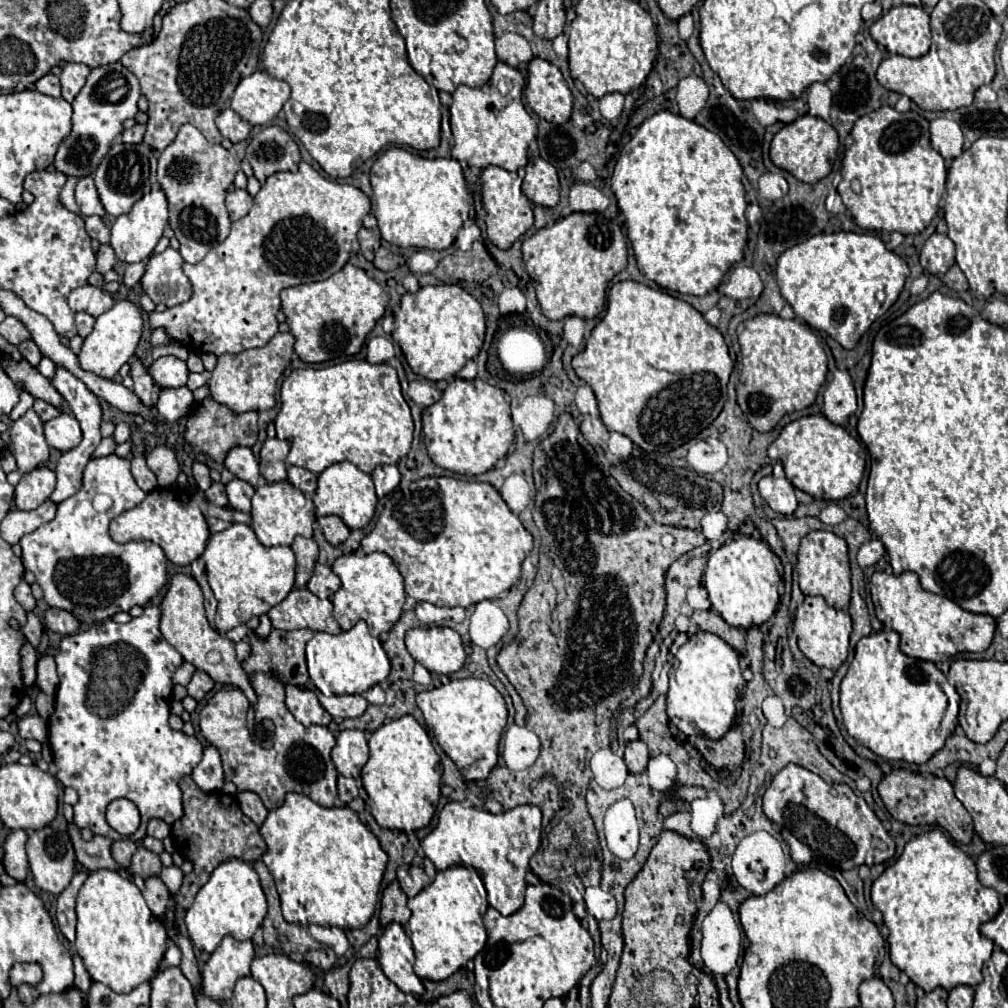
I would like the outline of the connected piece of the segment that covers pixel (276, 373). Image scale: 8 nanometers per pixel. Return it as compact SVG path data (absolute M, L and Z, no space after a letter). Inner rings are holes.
M278 332L264 348L252 348L252 350L244 350L238 354L222 354L208 380L210 396L218 404L228 406L236 414L250 412L250 410L260 412L260 410L274 408L276 384L278 384L278 378L284 374L284 370L290 364L292 346L294 346L294 336L290 332L286 332L286 334Z

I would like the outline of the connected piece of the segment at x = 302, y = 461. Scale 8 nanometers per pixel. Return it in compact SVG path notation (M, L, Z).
M348 360L326 368L304 368L292 370L292 374L282 382L280 388L282 408L274 420L278 438L290 444L290 454L286 464L306 468L314 474L324 472L336 462L352 462L362 472L372 474L380 464L398 464L412 444L414 422L410 416L410 406L406 404L396 370L390 364L370 364L366 360Z

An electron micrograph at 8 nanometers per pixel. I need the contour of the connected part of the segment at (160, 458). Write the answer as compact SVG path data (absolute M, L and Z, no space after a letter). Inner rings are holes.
M156 446L148 454L146 464L156 474L156 480L158 480L158 486L160 488L174 488L174 486L178 486L180 466L178 466L176 456L174 456L174 452L170 448Z

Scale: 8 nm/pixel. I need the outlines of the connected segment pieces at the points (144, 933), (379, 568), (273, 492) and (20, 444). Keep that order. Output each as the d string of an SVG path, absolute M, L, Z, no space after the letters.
M112 870L90 872L76 898L76 914L78 914L78 926L76 926L74 946L76 952L82 956L84 966L94 982L102 982L110 986L114 992L130 992L138 984L148 982L154 976L166 952L166 930L164 924L156 916L152 916L144 896L140 894L140 890L132 880Z
M382 552L348 554L348 556L340 556L334 562L332 570L342 582L340 590L332 596L334 616L336 616L336 622L340 624L340 628L350 630L352 626L356 626L358 620L366 620L372 636L390 632L392 626L398 622L404 600L406 600L404 580L402 580L402 574L398 572L396 564L392 562L392 558Z
M288 480L276 484L264 484L256 488L252 498L252 530L264 546L290 546L294 536L312 536L312 524L316 520L316 506L312 498L306 498Z
M32 408L20 420L12 422L10 438L12 438L12 454L16 456L17 469L7 474L7 480L16 486L24 472L30 472L32 468L38 468L48 460L50 448L44 438L42 420L36 416Z

